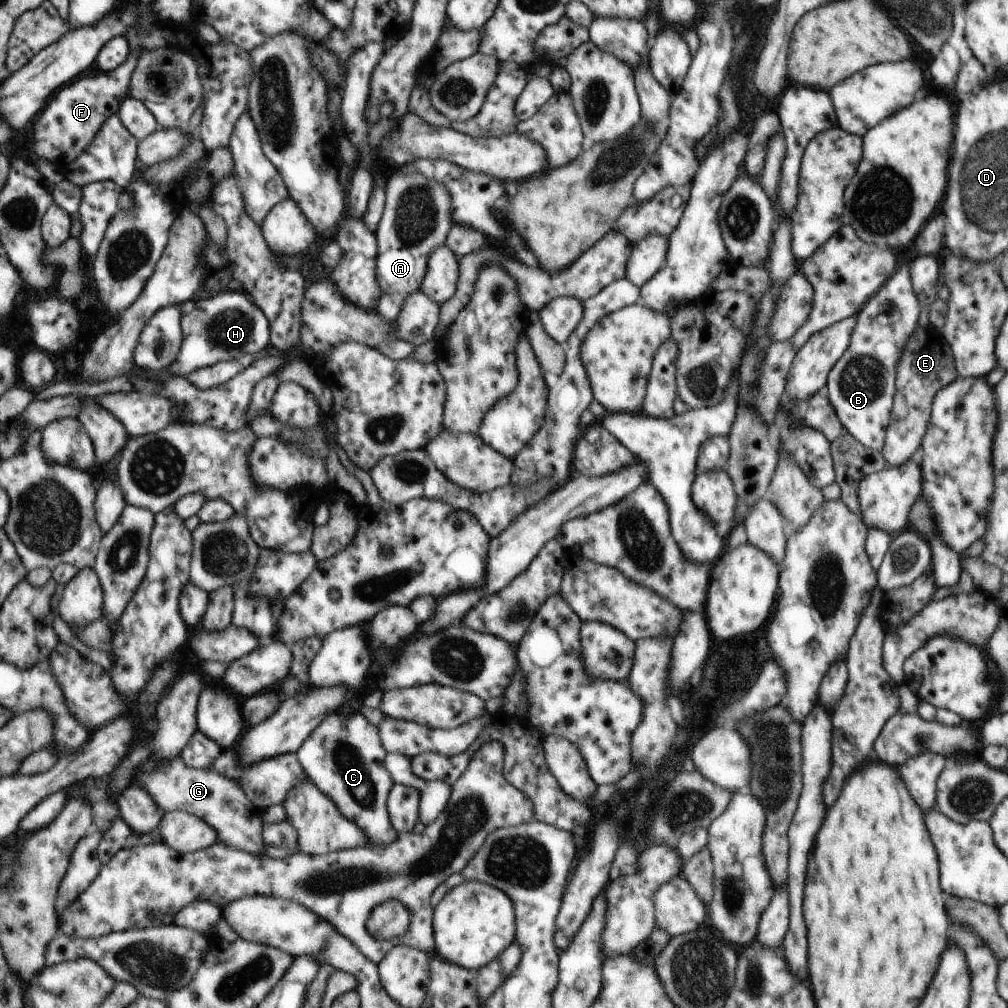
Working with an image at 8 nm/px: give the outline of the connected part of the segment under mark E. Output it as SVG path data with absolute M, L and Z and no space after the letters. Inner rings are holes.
M930 324L924 330L916 328L902 353L901 361L897 364L893 409L885 445L881 450L888 466L902 466L911 460L912 454L920 448L926 434L933 398L942 387L956 380L958 376L954 355L947 340L943 338L943 331L932 328Z

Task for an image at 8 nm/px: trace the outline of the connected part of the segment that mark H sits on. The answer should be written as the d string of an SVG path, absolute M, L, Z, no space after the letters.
M220 292L214 298L190 299L180 306L184 342L167 371L175 377L187 377L224 360L238 360L244 355L256 357L256 354L268 348L268 344L273 343L273 336L268 336L268 320L264 312L240 292Z

